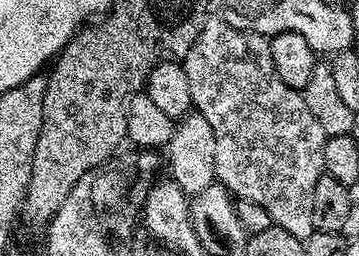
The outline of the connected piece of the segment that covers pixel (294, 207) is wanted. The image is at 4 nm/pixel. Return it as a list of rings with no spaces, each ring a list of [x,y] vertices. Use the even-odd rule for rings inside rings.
[[[221,17],[207,18],[206,24],[202,27],[201,33],[196,37],[192,49],[187,53],[184,66],[188,73],[188,85],[192,88],[192,99],[194,107],[208,120],[208,125],[212,125],[212,133],[216,133],[216,173],[215,180],[223,183],[229,189],[230,194],[238,199],[256,201],[256,205],[264,205],[270,214],[270,222],[275,227],[284,229],[292,233],[292,237],[305,240],[312,237],[314,230],[314,210],[312,209],[312,199],[316,197],[316,181],[324,174],[324,145],[327,135],[324,129],[320,129],[320,124],[316,122],[316,117],[312,117],[312,112],[308,110],[308,105],[304,105],[304,97],[301,91],[292,89],[280,81],[280,73],[276,73],[276,65],[272,61],[272,49],[270,39],[265,35],[257,35],[254,31],[241,31]]]

